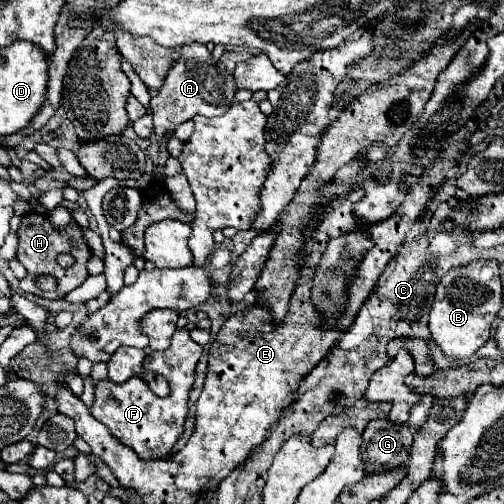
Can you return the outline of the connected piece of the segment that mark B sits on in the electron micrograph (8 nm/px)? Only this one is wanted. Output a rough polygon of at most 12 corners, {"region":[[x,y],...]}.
{"region":[[495,260],[449,270],[429,330],[447,358],[465,360],[501,310]]}

